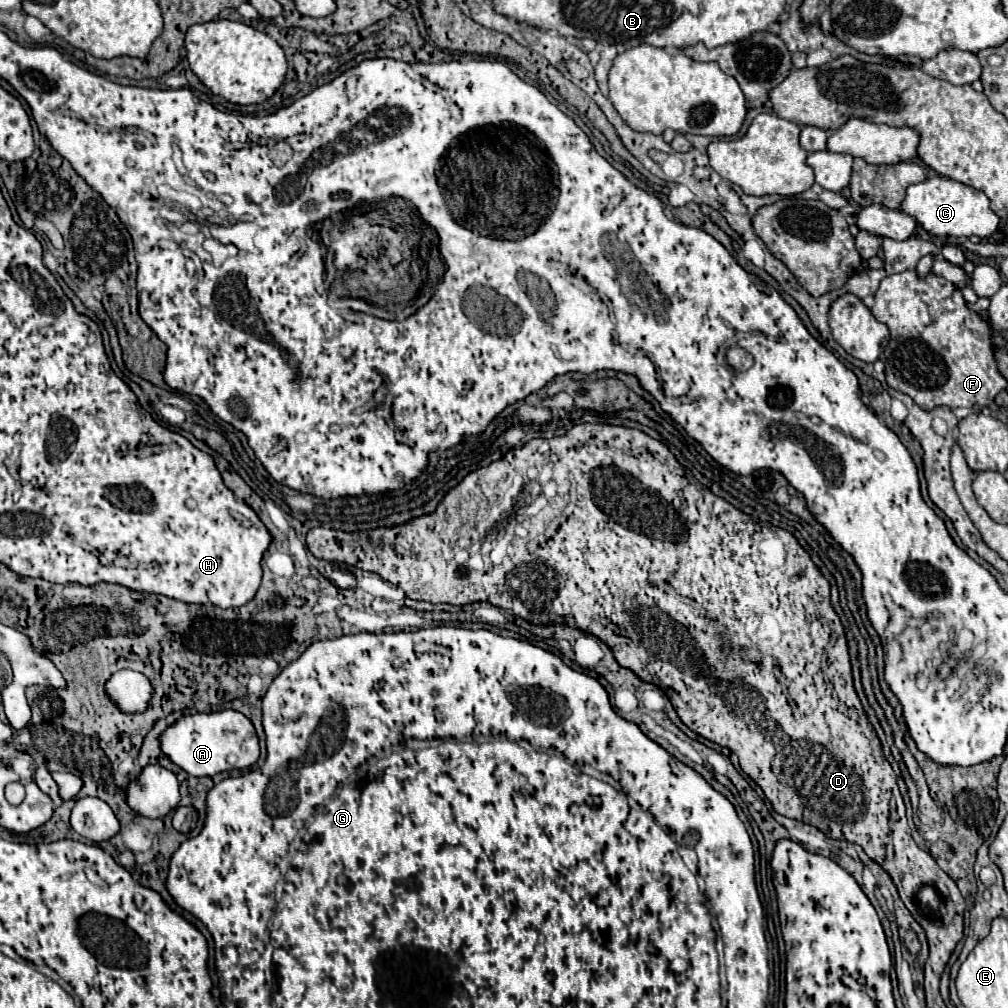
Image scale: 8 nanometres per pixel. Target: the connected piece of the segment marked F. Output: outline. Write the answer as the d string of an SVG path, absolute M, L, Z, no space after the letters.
M915 271L885 277L875 293L875 305L871 313L891 331L891 339L885 349L887 385L909 395L921 409L931 411L941 405L949 409L987 407L993 403L995 395L1007 387L1007 381L1001 377L995 365L987 321L983 321L975 311L967 309L961 291L943 277L929 273L925 279L919 279Z

